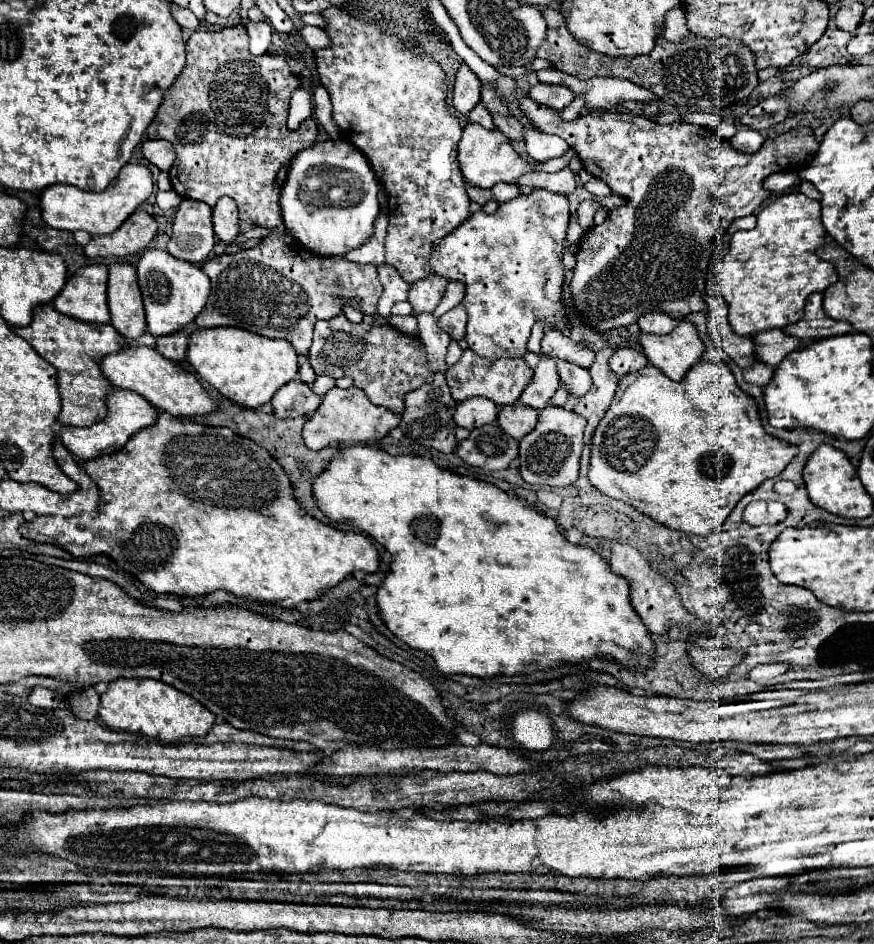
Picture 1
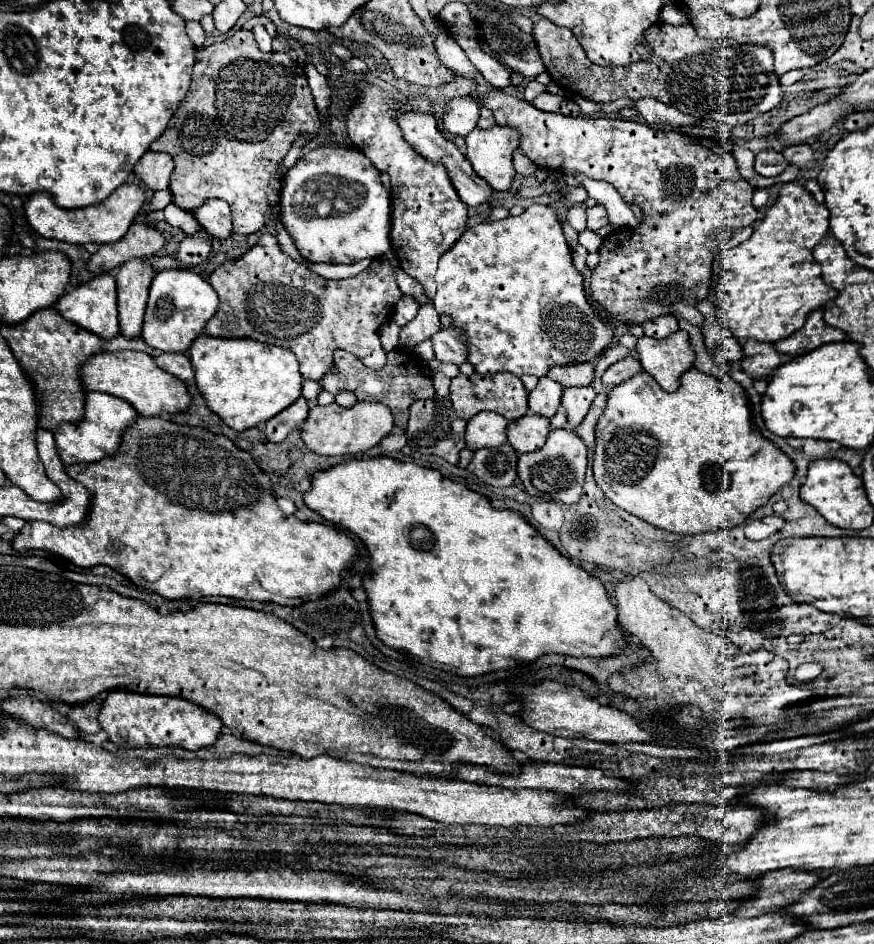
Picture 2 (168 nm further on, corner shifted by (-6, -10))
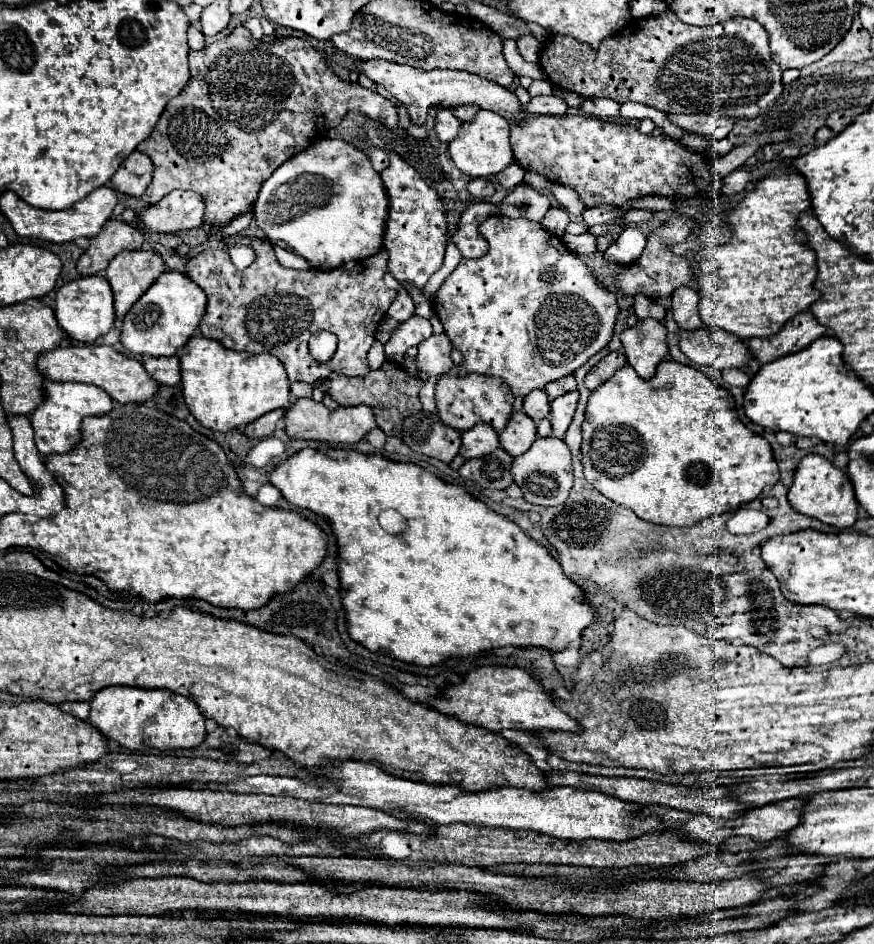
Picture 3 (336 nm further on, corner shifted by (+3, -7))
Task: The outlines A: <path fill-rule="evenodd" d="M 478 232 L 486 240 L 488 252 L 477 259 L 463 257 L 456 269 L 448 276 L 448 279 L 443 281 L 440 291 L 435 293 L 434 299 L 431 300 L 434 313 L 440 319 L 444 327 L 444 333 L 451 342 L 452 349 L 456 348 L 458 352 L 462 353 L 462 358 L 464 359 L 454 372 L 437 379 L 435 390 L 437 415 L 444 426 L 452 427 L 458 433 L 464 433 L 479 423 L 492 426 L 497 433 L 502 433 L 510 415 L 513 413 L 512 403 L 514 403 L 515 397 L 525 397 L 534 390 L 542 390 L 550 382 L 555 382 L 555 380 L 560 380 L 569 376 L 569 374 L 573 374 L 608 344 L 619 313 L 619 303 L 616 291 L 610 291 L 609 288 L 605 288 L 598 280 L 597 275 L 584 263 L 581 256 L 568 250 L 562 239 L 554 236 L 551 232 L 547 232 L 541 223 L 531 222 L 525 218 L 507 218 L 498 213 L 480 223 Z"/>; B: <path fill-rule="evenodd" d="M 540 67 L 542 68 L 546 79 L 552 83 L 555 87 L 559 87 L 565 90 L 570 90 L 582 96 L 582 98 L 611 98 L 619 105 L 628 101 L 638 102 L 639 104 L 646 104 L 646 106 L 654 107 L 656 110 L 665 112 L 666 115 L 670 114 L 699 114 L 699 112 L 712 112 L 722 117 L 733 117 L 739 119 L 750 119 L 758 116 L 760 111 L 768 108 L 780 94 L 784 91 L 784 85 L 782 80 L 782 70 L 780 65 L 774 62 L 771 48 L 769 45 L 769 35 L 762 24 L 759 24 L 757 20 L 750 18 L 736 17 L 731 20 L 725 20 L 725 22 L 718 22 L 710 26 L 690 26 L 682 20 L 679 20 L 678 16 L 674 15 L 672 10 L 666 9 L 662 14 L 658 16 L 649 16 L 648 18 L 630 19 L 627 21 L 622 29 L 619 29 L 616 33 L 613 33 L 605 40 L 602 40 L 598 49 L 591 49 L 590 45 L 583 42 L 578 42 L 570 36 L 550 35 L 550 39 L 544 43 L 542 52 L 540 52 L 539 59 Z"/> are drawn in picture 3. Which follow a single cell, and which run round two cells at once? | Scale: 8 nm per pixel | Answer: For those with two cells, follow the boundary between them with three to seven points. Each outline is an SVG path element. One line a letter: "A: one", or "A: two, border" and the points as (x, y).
A: two, border (455, 370), (460, 376), (470, 373), (495, 376), (508, 388), (514, 397)
B: one

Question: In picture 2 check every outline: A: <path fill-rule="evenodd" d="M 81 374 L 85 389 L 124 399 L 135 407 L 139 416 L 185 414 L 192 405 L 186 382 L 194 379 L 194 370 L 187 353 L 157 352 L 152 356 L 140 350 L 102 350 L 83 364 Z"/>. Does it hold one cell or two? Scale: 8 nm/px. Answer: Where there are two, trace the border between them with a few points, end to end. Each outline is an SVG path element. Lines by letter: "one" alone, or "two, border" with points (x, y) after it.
A: two, border (154, 356), (154, 362), (159, 367), (185, 382)

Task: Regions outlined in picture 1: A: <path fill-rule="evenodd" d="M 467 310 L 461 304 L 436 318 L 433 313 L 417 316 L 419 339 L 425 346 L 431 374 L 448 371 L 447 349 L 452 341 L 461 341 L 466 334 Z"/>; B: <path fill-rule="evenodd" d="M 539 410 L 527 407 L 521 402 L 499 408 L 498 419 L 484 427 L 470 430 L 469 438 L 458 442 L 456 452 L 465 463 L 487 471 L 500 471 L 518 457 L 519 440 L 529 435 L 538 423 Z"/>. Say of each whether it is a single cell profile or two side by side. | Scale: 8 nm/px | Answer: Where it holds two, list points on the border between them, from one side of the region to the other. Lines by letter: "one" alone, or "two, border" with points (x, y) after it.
A: two, border (437, 318), (436, 324), (452, 340)
B: two, border (496, 421), (506, 432), (517, 442)

